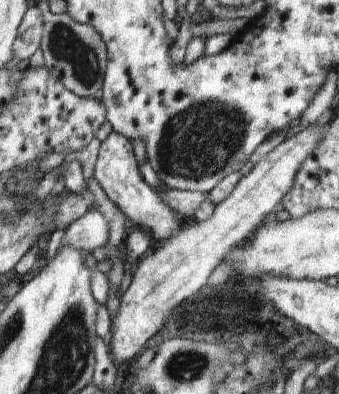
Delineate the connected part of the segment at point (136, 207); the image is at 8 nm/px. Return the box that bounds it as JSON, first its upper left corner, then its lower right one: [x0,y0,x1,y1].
[93,132,185,240]

